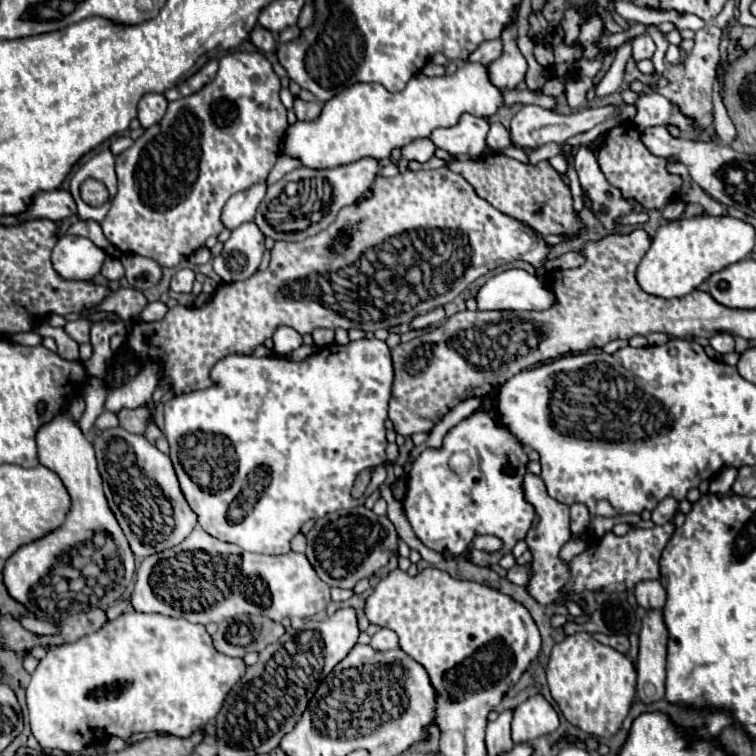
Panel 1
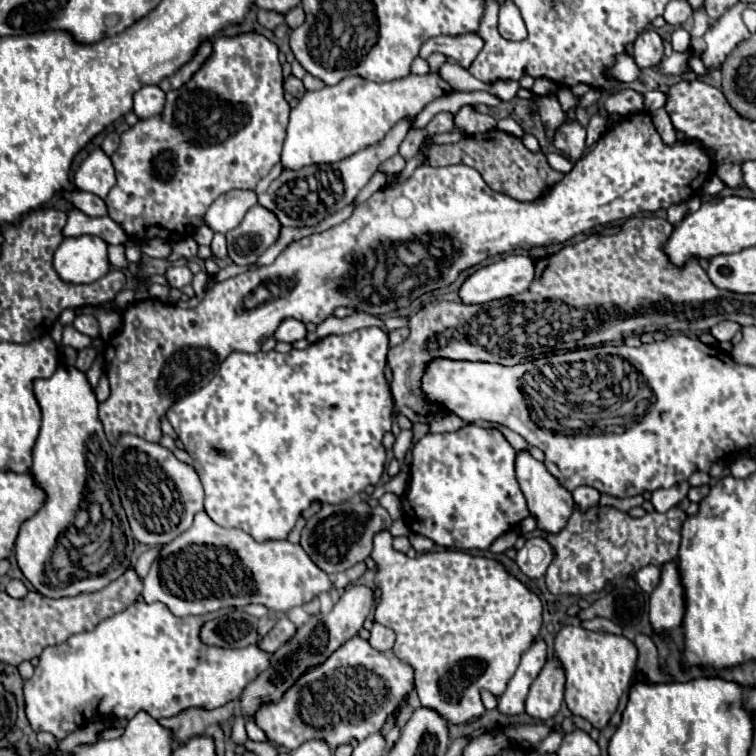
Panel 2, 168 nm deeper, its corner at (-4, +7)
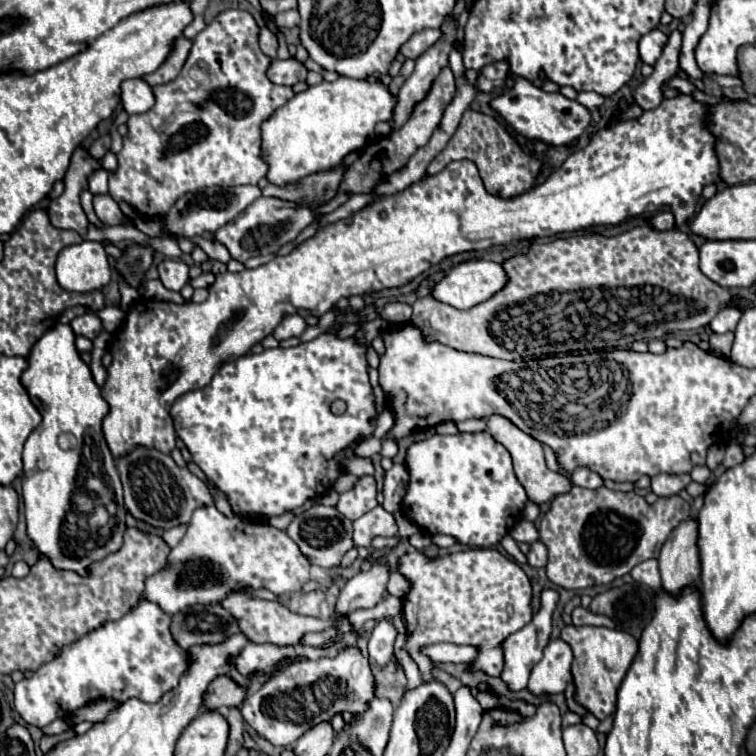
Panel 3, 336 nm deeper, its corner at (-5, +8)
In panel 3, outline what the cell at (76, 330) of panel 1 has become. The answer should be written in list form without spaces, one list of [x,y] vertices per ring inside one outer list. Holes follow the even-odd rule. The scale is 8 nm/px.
[[[85,313],[85,315],[81,315],[81,317],[75,317],[75,319],[71,321],[71,327],[73,327],[75,335],[83,335],[83,337],[87,337],[87,339],[91,339],[91,341],[93,341],[93,339],[101,333],[101,329],[103,329],[101,319],[99,319],[95,313]]]

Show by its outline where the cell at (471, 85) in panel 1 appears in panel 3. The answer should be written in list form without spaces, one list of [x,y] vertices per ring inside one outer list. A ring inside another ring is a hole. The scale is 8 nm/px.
[[[339,77],[333,83],[319,83],[309,87],[307,91],[297,93],[293,99],[289,99],[283,107],[279,107],[269,119],[261,125],[261,159],[267,165],[265,179],[273,185],[285,185],[295,183],[307,175],[327,171],[335,167],[347,153],[361,149],[369,143],[369,139],[375,133],[375,125],[379,121],[389,121],[395,109],[395,97],[387,91],[381,83],[369,83],[361,79],[351,77]]]

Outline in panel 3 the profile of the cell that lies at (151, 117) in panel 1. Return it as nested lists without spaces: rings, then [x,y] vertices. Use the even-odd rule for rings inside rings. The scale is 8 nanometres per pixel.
[[[127,79],[121,83],[121,103],[123,109],[133,115],[133,113],[145,113],[153,107],[153,91],[147,81],[143,79]]]

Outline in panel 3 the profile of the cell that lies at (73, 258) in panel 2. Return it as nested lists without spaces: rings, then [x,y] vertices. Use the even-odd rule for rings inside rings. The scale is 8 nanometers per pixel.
[[[97,241],[65,247],[57,257],[57,281],[65,291],[87,293],[101,289],[111,279],[107,253]]]

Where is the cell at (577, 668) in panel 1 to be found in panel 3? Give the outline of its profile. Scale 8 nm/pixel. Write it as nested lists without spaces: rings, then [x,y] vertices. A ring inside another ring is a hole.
[[[567,625],[561,631],[561,639],[567,641],[575,653],[573,661],[573,681],[577,687],[575,699],[597,719],[605,719],[613,715],[615,701],[617,701],[617,689],[637,655],[637,641],[633,635],[619,631],[619,629],[607,629],[607,627],[575,627]]]

